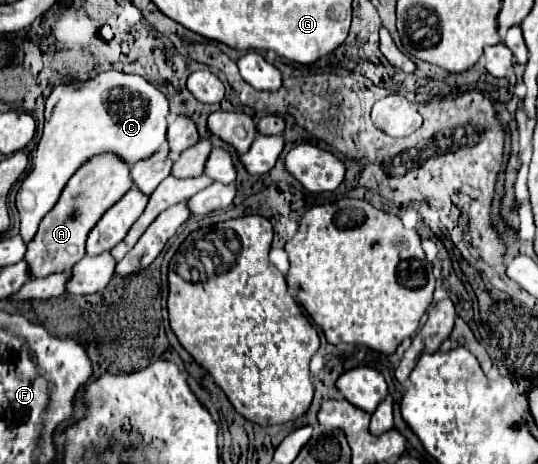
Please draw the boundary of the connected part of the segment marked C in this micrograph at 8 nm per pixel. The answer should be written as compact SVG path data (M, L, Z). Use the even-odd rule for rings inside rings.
M106 71L88 81L56 87L46 101L44 133L34 151L32 169L16 195L22 239L26 243L32 241L42 217L56 205L66 181L92 155L112 151L130 165L154 155L166 141L166 117L168 101L164 93L140 75Z

